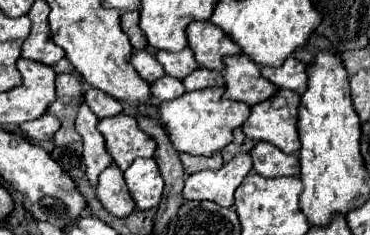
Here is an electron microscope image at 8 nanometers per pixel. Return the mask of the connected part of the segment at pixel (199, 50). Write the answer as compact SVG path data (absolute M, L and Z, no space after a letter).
M192 21L186 33L188 47L194 51L196 61L206 69L222 71L224 57L236 55L240 51L238 45L210 21Z

